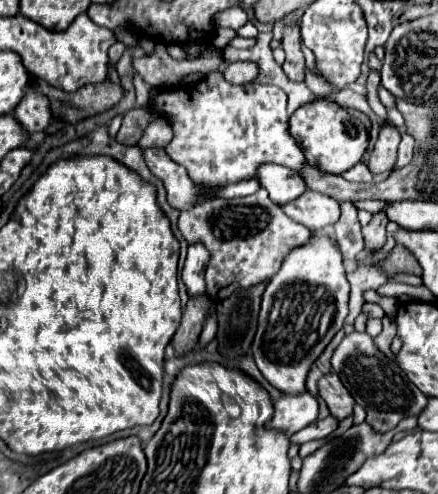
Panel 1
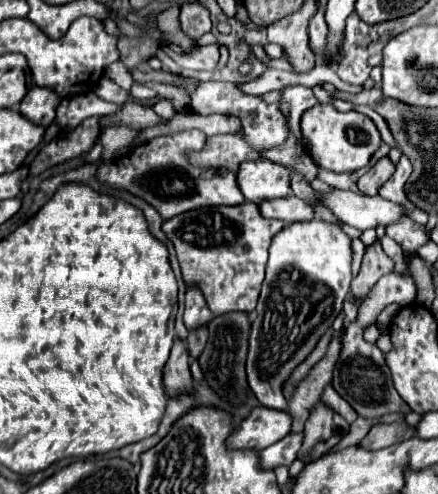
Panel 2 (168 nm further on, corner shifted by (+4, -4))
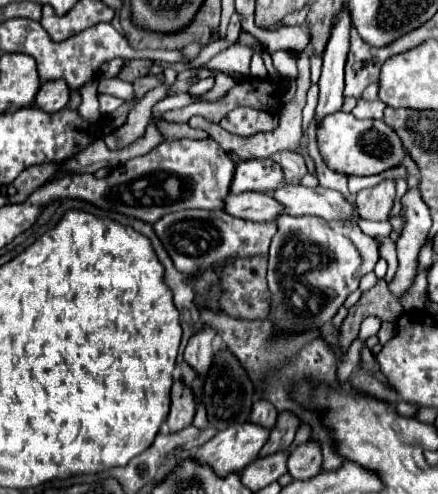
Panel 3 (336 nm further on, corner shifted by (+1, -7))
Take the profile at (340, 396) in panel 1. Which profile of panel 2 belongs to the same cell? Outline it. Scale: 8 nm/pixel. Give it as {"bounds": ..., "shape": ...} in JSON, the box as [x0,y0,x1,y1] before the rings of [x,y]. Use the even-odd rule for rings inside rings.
{"bounds":[296,402,350,464],"shape":[[[318,402],[314,412],[310,412],[310,418],[304,424],[302,430],[304,438],[296,458],[300,458],[304,464],[322,458],[346,436],[348,426],[350,424],[344,418],[340,418],[336,412],[332,412],[322,402]]]}

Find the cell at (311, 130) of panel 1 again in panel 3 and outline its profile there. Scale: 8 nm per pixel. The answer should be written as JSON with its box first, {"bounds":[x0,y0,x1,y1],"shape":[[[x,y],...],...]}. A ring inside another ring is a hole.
{"bounds":[317,111,407,175],"shape":[[[343,111],[325,117],[325,123],[317,127],[317,145],[325,163],[343,175],[375,175],[401,165],[407,155],[397,133],[389,125],[375,119],[355,119],[351,113]]]}

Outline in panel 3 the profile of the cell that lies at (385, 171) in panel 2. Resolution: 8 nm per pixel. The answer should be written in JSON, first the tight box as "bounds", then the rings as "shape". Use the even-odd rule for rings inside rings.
{"bounds":[355,179,395,221],"shape":[[[385,179],[385,183],[379,183],[377,187],[361,189],[357,193],[355,203],[357,203],[357,213],[363,219],[385,221],[395,203],[395,181]]]}

